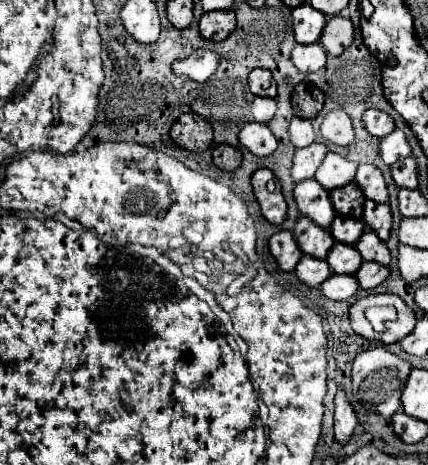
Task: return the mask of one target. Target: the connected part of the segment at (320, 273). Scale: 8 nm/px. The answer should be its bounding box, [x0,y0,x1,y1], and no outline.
[295,256,331,288]

